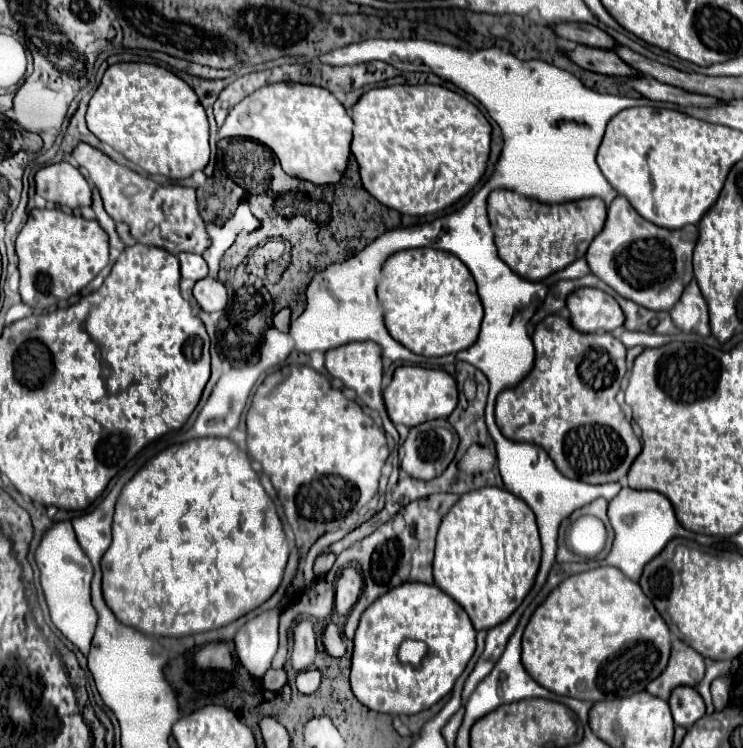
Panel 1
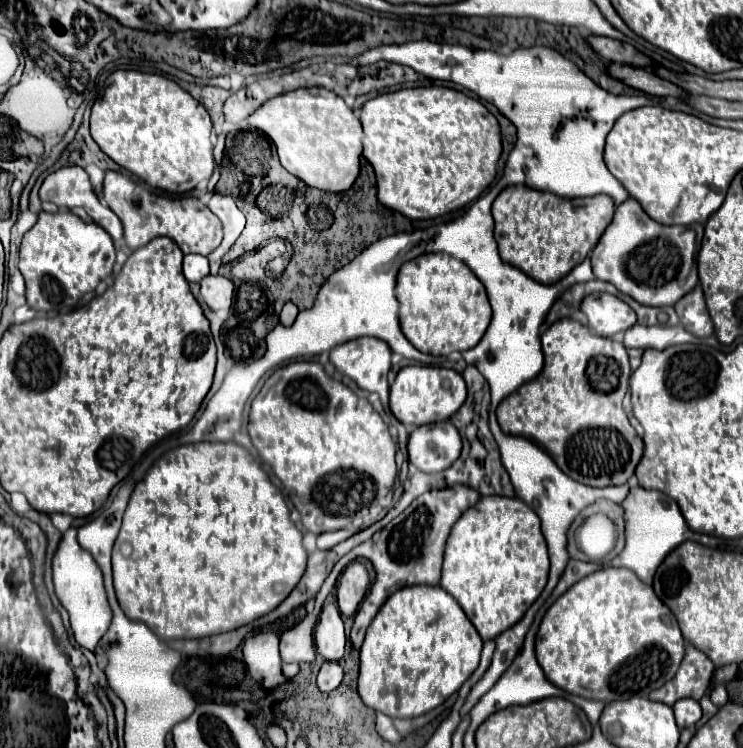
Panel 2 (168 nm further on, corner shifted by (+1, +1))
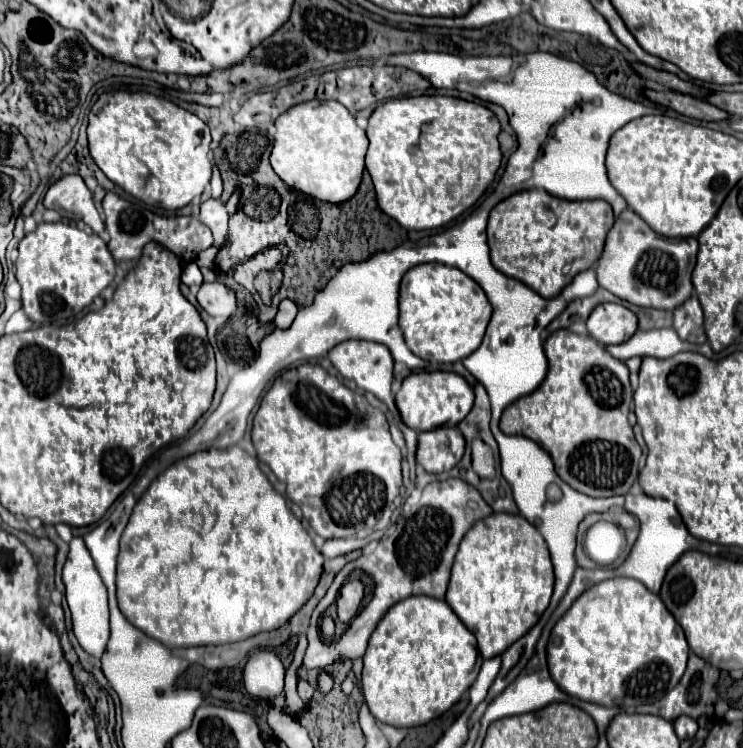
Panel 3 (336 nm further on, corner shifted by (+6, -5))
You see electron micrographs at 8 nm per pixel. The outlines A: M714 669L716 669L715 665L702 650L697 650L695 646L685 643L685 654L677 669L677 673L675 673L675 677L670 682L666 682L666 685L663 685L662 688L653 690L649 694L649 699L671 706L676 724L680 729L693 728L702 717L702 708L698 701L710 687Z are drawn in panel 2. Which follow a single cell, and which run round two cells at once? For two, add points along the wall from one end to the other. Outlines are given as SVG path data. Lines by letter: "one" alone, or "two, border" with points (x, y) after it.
A: two, border (698, 700), (690, 697), (681, 697), (672, 706)

